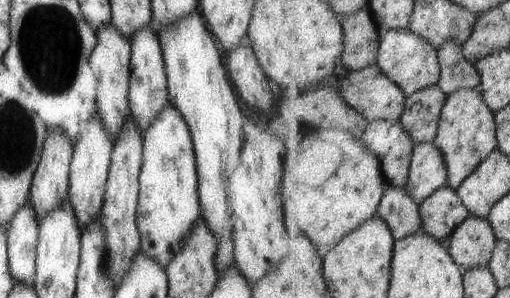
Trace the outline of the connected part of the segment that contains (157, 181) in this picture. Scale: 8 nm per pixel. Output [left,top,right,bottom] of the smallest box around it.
[135,103,199,269]

